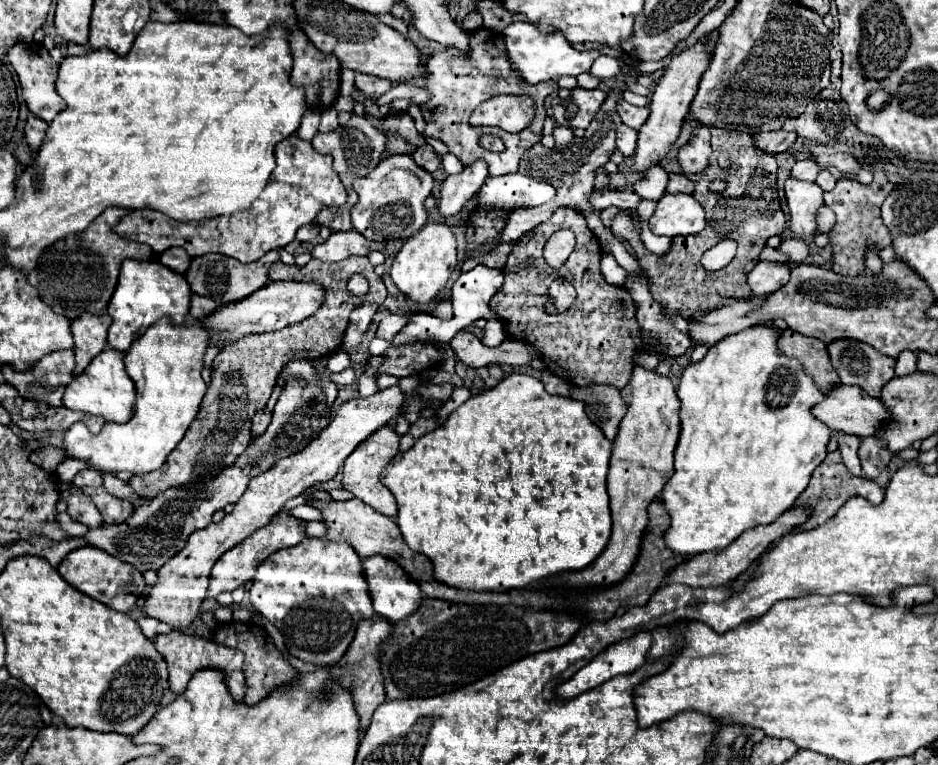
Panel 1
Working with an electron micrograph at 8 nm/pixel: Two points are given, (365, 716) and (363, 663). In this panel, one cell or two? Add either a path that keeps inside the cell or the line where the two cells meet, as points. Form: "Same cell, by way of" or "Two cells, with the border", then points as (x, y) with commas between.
Same cell, by way of (364, 694), (373, 680)

